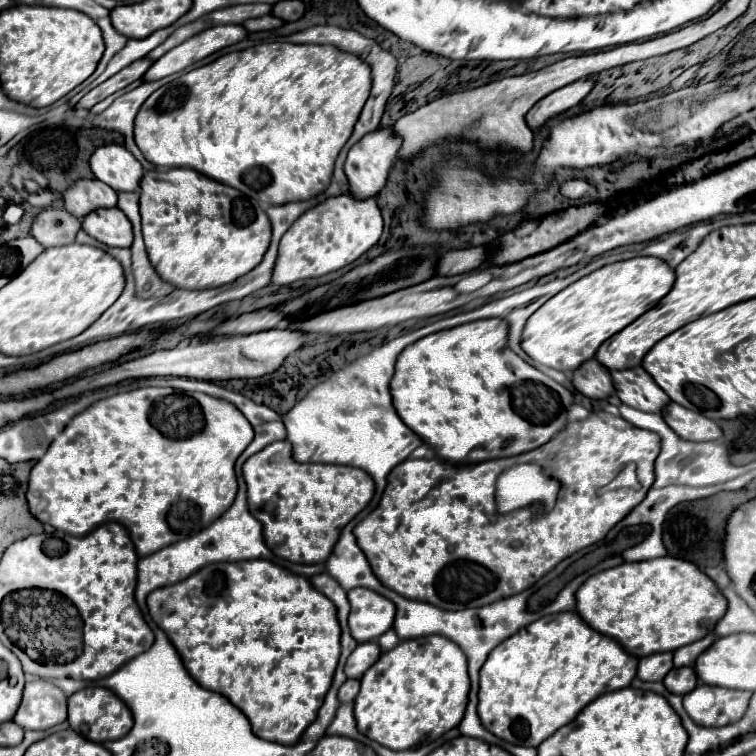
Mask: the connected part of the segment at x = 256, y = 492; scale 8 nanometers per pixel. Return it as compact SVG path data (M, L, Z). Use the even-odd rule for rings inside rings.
M277 441L249 457L243 465L243 477L247 483L249 511L263 523L263 535L267 547L281 559L293 563L325 563L341 529L361 513L375 493L375 483L369 473L347 465L321 465L321 463L297 463L293 461L289 441Z

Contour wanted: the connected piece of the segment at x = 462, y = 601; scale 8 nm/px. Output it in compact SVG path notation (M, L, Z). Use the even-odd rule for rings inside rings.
M591 411L591 415L589 415L587 419L567 423L565 429L563 429L561 433L557 433L557 437L553 437L553 439L547 441L545 445L541 445L541 447L537 447L537 449L533 449L533 451L529 451L529 453L517 455L517 457L493 459L493 461L468 464L467 467L455 465L455 463L449 463L449 461L443 461L443 459L407 459L407 461L403 461L401 465L397 465L397 467L389 473L389 477L387 477L387 487L385 487L385 493L383 493L383 497L381 497L381 501L379 501L379 507L377 507L375 511L371 511L371 513L353 529L353 533L355 533L355 537L357 537L359 547L363 549L365 557L367 557L367 561L369 561L373 573L377 575L377 579L379 579L385 587L393 589L395 593L399 593L399 595L403 595L403 597L407 597L407 599L427 601L427 603L431 603L431 605L437 605L437 607L449 609L449 611L459 611L459 609L469 609L469 607L483 607L483 605L493 603L493 601L497 601L497 599L505 599L505 597L511 597L511 595L515 595L515 593L521 593L521 591L529 589L529 587L535 585L545 573L549 573L557 563L561 563L563 559L571 557L573 553L577 553L577 551L581 551L581 549L585 549L585 547L589 547L589 545L601 541L619 521L623 521L623 519L631 513L631 509L635 509L635 507L645 499L647 491L651 489L651 485L653 485L653 481L655 481L655 471L653 471L653 469L655 469L655 459L657 459L657 455L659 455L659 435L657 435L657 433L653 433L653 431L643 431L643 429L639 429L639 427L633 427L633 425L629 425L629 423L627 423L623 417L619 417L619 415L611 415L611 413L607 413L607 411ZM629 461L637 463L637 477L639 477L643 489L639 489L639 491L623 489L623 491L613 491L605 493L605 495L597 495L597 487L609 483L609 481L615 477L615 473L617 473L625 463L629 463ZM521 463L535 463L535 465L541 465L541 469L543 469L543 473L545 473L547 477L553 477L553 479L559 481L561 489L559 489L557 501L555 501L553 509L549 509L549 513L541 513L541 515L539 515L539 513L535 513L535 509L515 509L513 513L501 517L501 515L497 513L497 505L495 505L495 485L497 485L497 477L501 475L501 471L505 471L505 469L509 469L509 467L513 467L513 465L521 465Z

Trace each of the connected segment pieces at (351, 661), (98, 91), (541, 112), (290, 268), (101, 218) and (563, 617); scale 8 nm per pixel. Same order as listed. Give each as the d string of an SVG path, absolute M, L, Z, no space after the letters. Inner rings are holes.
M375 641L357 645L357 649L349 655L347 665L345 665L347 677L359 679L359 677L379 659L379 655L381 655L381 647L379 647Z
M145 57L145 59L141 59L141 61L133 63L133 65L127 65L127 67L121 69L117 75L113 75L111 79L107 79L105 83L101 83L99 87L95 87L93 91L89 91L89 93L77 103L75 109L81 109L81 107L83 107L83 109L91 109L95 103L103 101L105 97L113 95L115 91L121 91L121 89L129 87L131 83L141 81L141 77L147 73L147 69L149 69L151 65L153 65L153 59L149 59L149 57Z
M583 79L583 81L575 81L571 85L565 85L553 93L549 93L547 97L543 97L541 101L537 101L533 105L533 109L525 115L525 121L529 125L529 129L537 131L541 129L549 119L553 119L555 115L565 113L567 109L575 107L581 103L581 99L593 89L593 81Z
M351 195L331 197L325 203L305 211L281 237L277 265L273 267L273 285L289 285L299 279L321 277L359 259L377 243L383 231L381 211L375 199L355 201Z
M119 207L97 209L83 219L83 231L109 247L131 247L131 223Z
M577 611L545 615L533 621L533 625L521 629L521 633L509 637L509 641L497 645L493 653L489 653L489 661L485 661L485 665L481 667L477 707L479 719L485 729L509 743L537 747L559 727L573 721L587 703L591 703L605 691L629 687L633 677L637 675L637 661L639 659L623 651L623 647L615 639L601 637L601 633L591 629Z

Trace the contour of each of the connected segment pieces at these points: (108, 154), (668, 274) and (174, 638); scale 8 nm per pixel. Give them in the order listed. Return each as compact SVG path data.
M103 145L91 155L95 177L115 191L137 191L143 177L141 163L123 145Z
M635 257L605 265L583 279L571 283L547 303L543 303L527 321L521 337L523 351L537 363L559 371L575 371L589 361L599 345L619 333L647 309L657 305L673 287L675 273L657 257Z
M265 559L211 563L177 585L149 593L147 607L151 619L179 651L189 675L201 687L225 695L241 709L257 737L295 745L315 721L341 655L341 627L333 601L319 593L307 577Z

